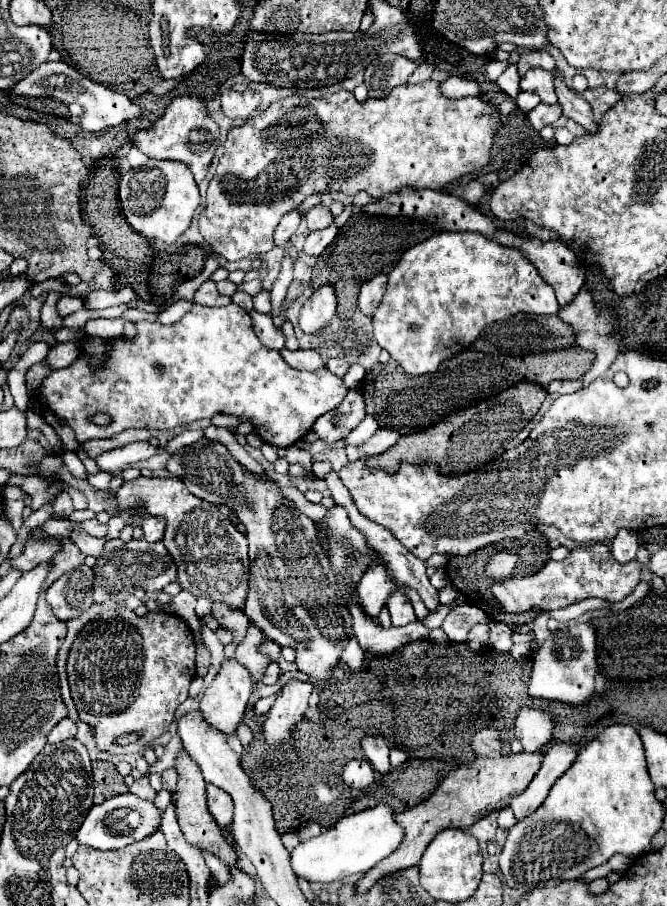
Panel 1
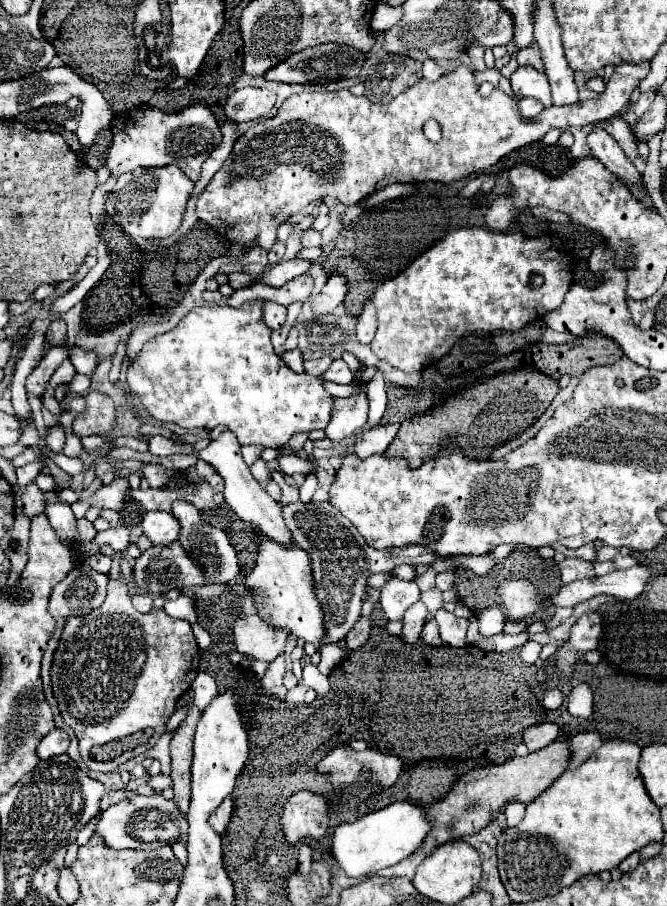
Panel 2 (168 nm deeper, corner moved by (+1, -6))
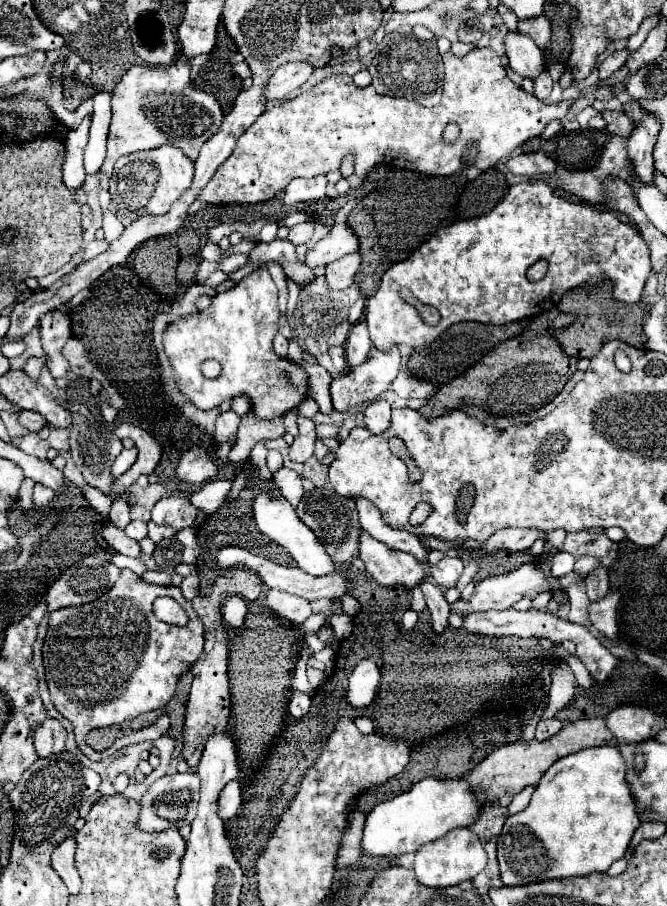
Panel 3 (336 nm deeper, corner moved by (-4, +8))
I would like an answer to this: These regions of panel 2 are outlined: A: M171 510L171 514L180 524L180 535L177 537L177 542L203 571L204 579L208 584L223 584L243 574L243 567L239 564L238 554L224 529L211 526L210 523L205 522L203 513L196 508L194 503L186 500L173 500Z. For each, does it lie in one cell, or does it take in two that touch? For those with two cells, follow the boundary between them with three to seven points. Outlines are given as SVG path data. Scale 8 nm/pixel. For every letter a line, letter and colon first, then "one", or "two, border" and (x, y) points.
A: one

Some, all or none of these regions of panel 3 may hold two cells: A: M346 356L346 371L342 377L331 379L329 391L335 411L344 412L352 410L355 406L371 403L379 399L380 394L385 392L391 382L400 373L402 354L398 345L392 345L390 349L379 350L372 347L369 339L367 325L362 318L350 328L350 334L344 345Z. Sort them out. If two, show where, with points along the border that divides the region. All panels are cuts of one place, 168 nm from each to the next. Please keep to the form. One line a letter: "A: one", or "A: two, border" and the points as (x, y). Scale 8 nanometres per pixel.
A: two, border (373, 348), (362, 362), (353, 369), (347, 370)

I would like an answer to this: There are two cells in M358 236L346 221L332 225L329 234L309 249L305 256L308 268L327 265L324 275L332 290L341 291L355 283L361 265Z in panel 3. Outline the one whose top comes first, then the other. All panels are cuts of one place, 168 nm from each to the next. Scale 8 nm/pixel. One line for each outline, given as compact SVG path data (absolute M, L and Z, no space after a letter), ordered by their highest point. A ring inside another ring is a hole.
M346 221L332 225L329 234L321 238L309 249L305 256L308 268L315 269L321 265L329 265L345 254L359 251L358 236Z
M357 252L345 254L332 264L327 265L324 275L326 284L332 290L341 291L355 283L361 265L361 255Z

